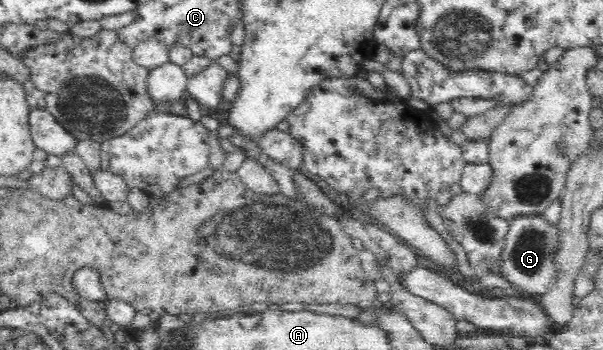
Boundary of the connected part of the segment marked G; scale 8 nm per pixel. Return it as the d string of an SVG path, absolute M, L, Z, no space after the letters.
M539 215L511 220L507 244L502 252L502 270L507 281L518 289L516 293L543 295L556 281L553 252L557 250L557 227L547 226Z

